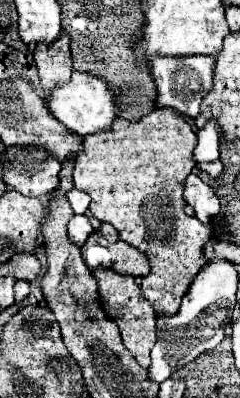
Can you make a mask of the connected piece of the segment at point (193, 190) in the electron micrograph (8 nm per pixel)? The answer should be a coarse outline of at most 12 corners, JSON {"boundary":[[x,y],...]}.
{"boundary":[[187,178],[185,202],[209,224],[219,198],[201,178]]}

